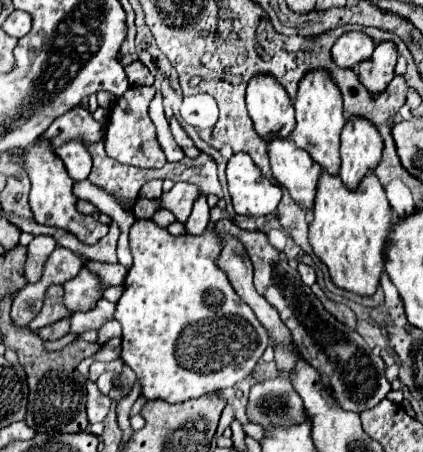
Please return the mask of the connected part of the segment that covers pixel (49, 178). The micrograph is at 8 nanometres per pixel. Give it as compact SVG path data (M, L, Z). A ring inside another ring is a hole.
M48 142L32 144L28 150L24 150L22 156L16 156L16 160L24 164L24 168L32 180L28 204L30 204L30 210L34 214L34 222L68 230L70 234L74 234L84 244L96 244L108 232L106 224L100 224L96 218L84 216L76 210L76 196L72 192L74 180L68 176L62 160L58 160L58 156L54 154L54 150Z

